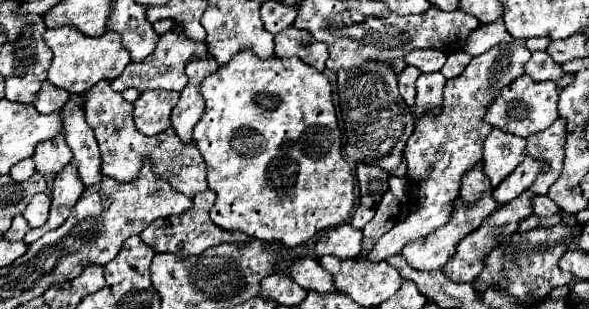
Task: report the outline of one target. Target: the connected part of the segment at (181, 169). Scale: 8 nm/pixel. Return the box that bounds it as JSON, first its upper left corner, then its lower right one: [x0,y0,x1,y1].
[85,81,207,197]

